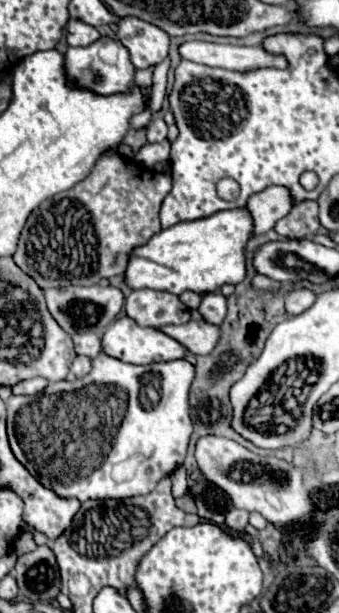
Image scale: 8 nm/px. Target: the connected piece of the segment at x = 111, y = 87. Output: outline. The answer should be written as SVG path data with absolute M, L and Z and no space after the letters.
M100 38L84 48L68 48L64 54L64 66L66 66L66 80L70 84L82 90L90 90L98 96L128 94L134 88L134 66L128 58L128 50L118 40Z

